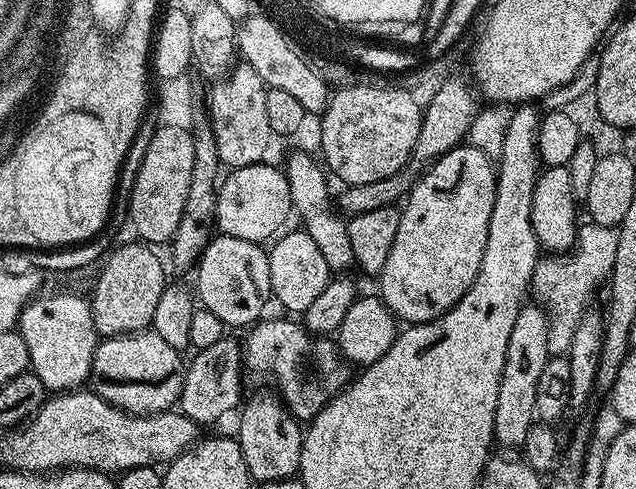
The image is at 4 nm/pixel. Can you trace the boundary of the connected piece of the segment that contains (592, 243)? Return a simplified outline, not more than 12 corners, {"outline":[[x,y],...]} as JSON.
{"outline":[[585,221],[576,243],[536,259],[531,289],[571,331],[609,281],[618,236]]}

